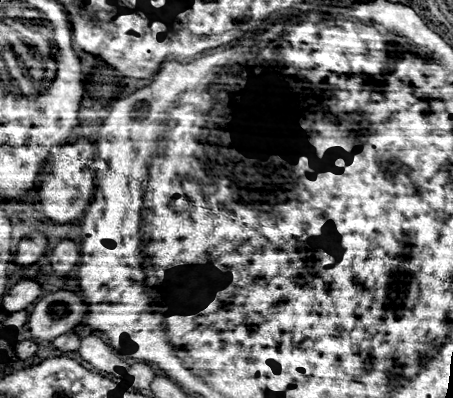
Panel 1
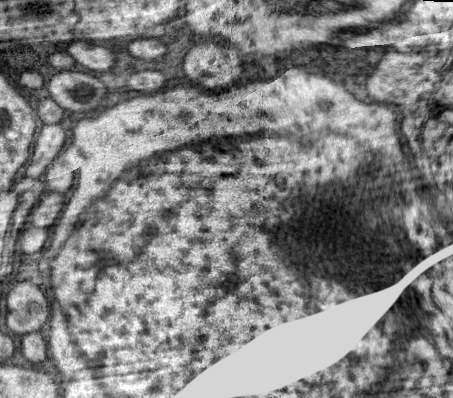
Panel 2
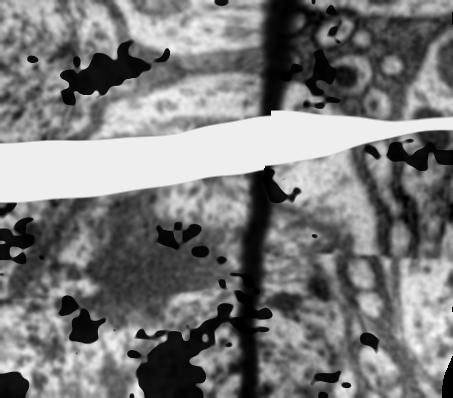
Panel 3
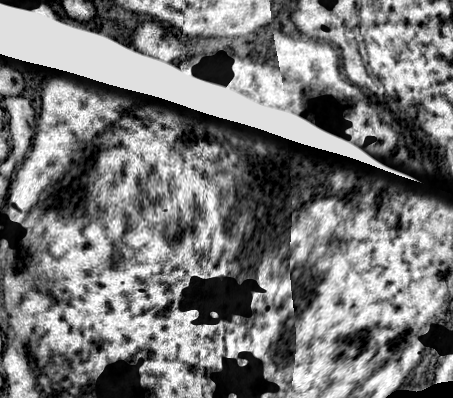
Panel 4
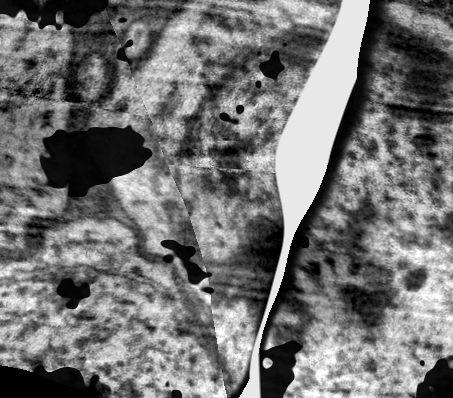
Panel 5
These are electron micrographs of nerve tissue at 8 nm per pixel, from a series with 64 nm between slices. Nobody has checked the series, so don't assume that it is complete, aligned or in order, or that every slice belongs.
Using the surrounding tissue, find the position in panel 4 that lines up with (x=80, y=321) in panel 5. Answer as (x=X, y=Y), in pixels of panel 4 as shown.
(x=414, y=3)

